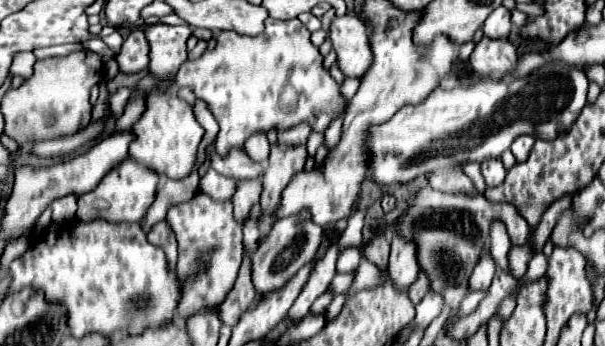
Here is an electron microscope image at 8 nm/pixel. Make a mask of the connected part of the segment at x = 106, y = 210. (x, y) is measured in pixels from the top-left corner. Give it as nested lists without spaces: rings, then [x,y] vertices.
[[[131,157],[121,161],[117,167],[113,167],[97,185],[95,191],[81,195],[79,197],[79,207],[77,207],[77,221],[93,221],[93,219],[107,219],[111,223],[125,221],[125,223],[139,223],[141,217],[145,215],[147,207],[155,199],[155,187],[157,187],[157,173],[141,167],[135,163]]]

